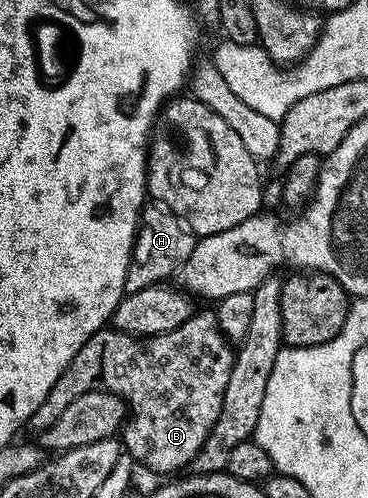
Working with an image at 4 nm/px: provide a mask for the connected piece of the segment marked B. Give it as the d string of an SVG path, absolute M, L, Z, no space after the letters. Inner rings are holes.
M198 310L187 321L183 321L179 329L165 335L138 337L112 329L99 330L81 346L79 353L75 353L71 365L63 369L59 381L51 385L51 393L47 393L43 405L39 405L35 413L31 413L28 430L31 429L34 433L46 431L48 427L55 425L59 413L63 413L63 409L67 409L67 405L71 405L75 397L83 397L83 393L92 391L106 391L118 395L131 412L131 418L123 428L123 447L128 458L134 464L141 466L142 463L147 470L154 471L157 475L165 475L161 477L172 476L177 473L172 471L177 471L180 467L188 468L199 453L203 441L207 441L221 412L234 354L234 348L221 332L220 323L212 310Z

